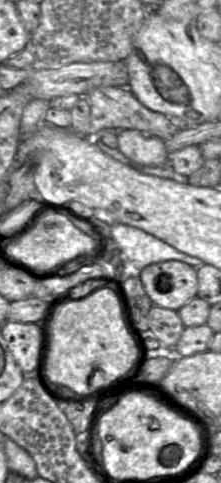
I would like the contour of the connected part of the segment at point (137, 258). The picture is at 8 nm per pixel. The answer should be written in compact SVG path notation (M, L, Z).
M115 223L111 226L110 239L124 257L142 270L146 266L167 260L178 260L198 268L204 263L199 258L183 253L159 238L133 226Z

